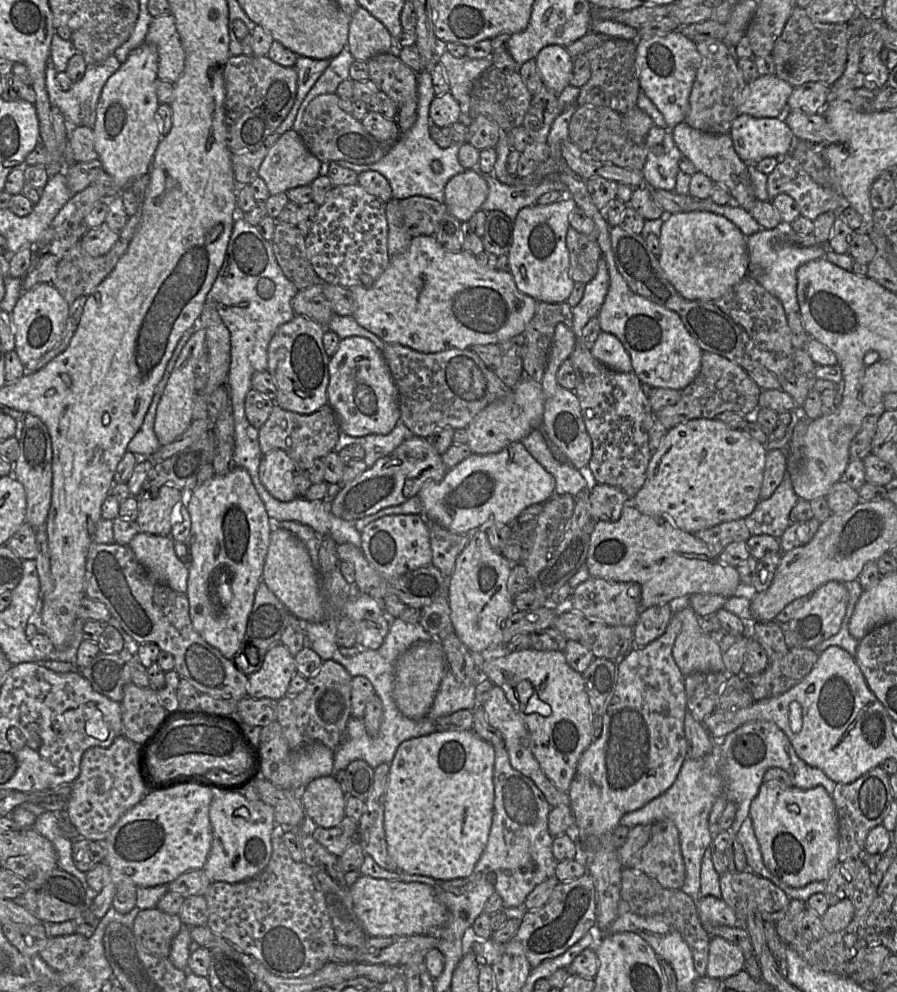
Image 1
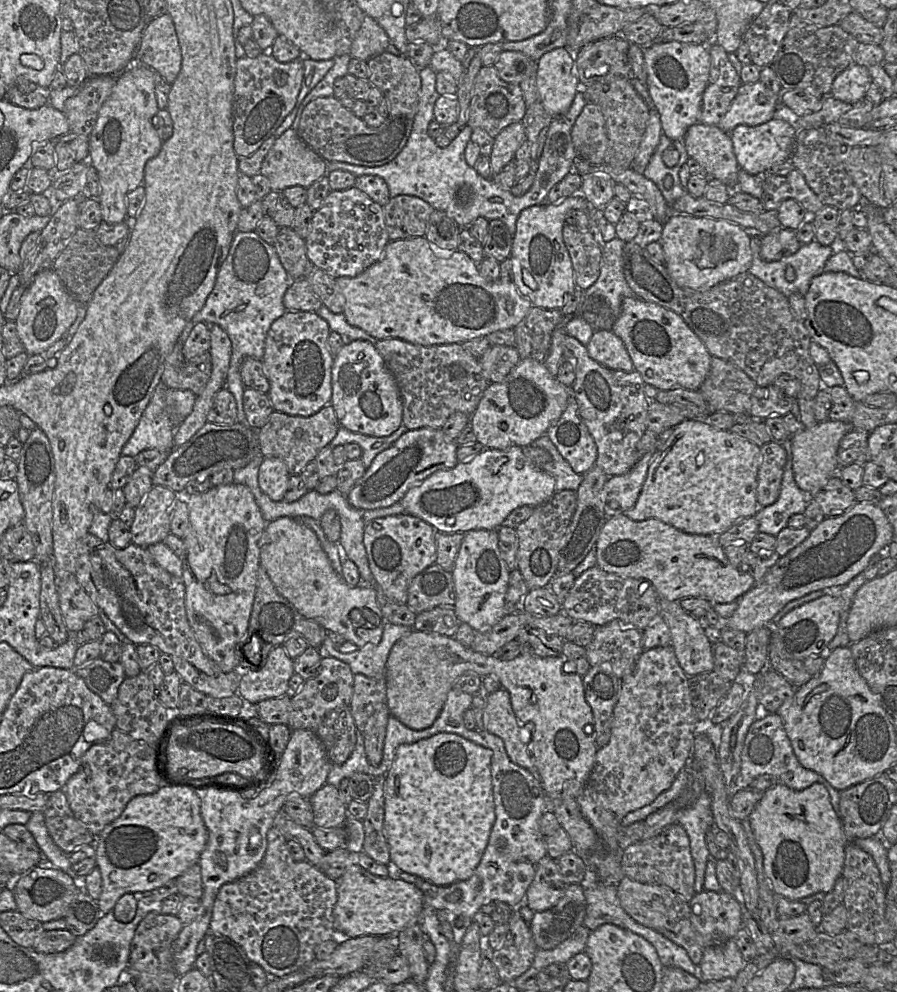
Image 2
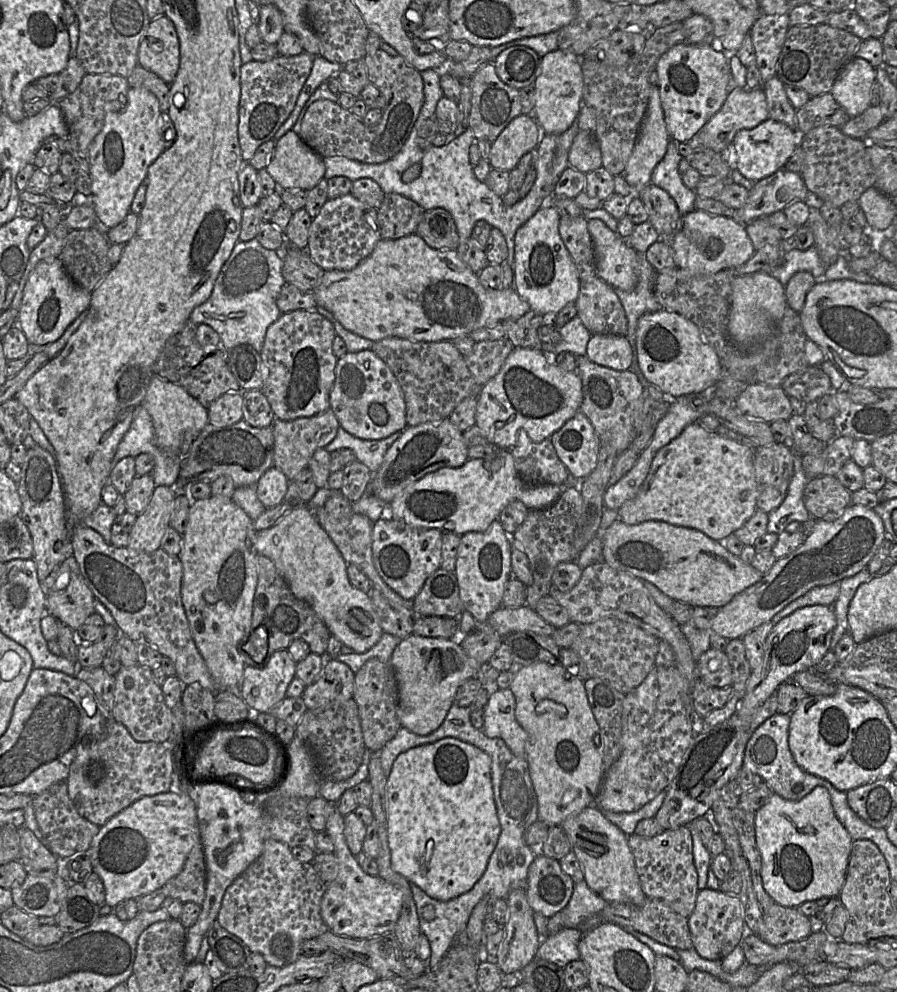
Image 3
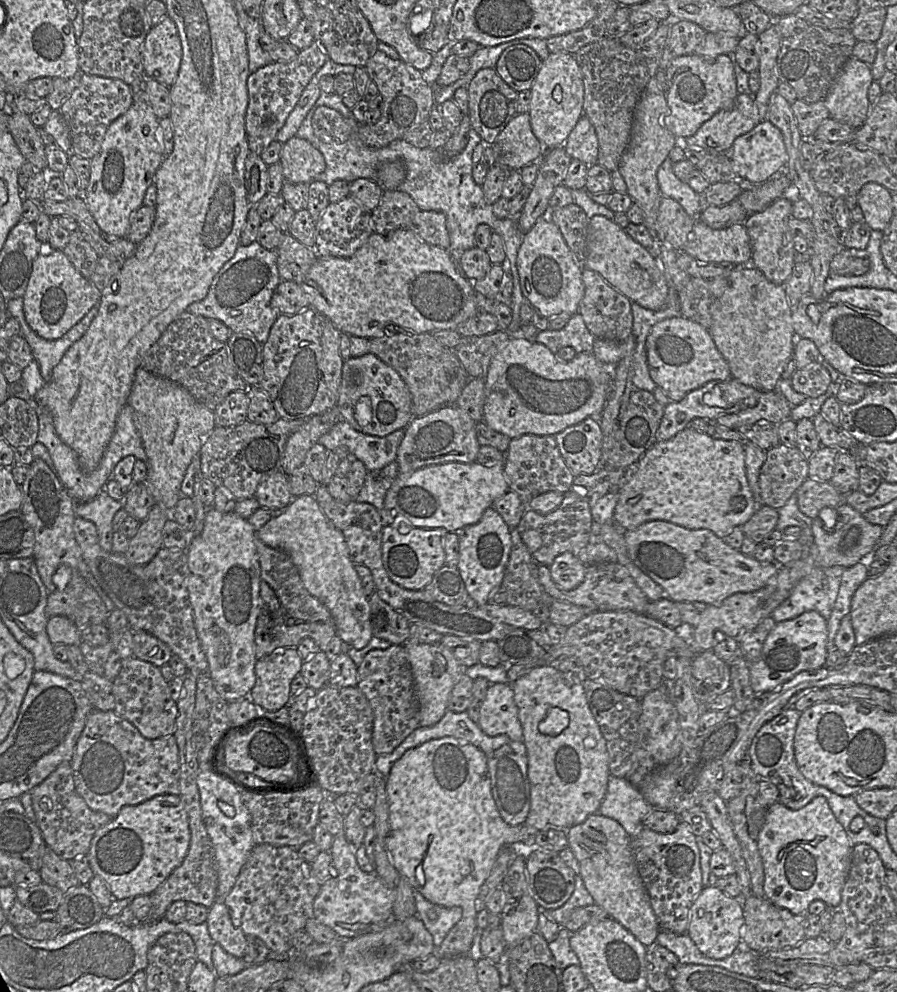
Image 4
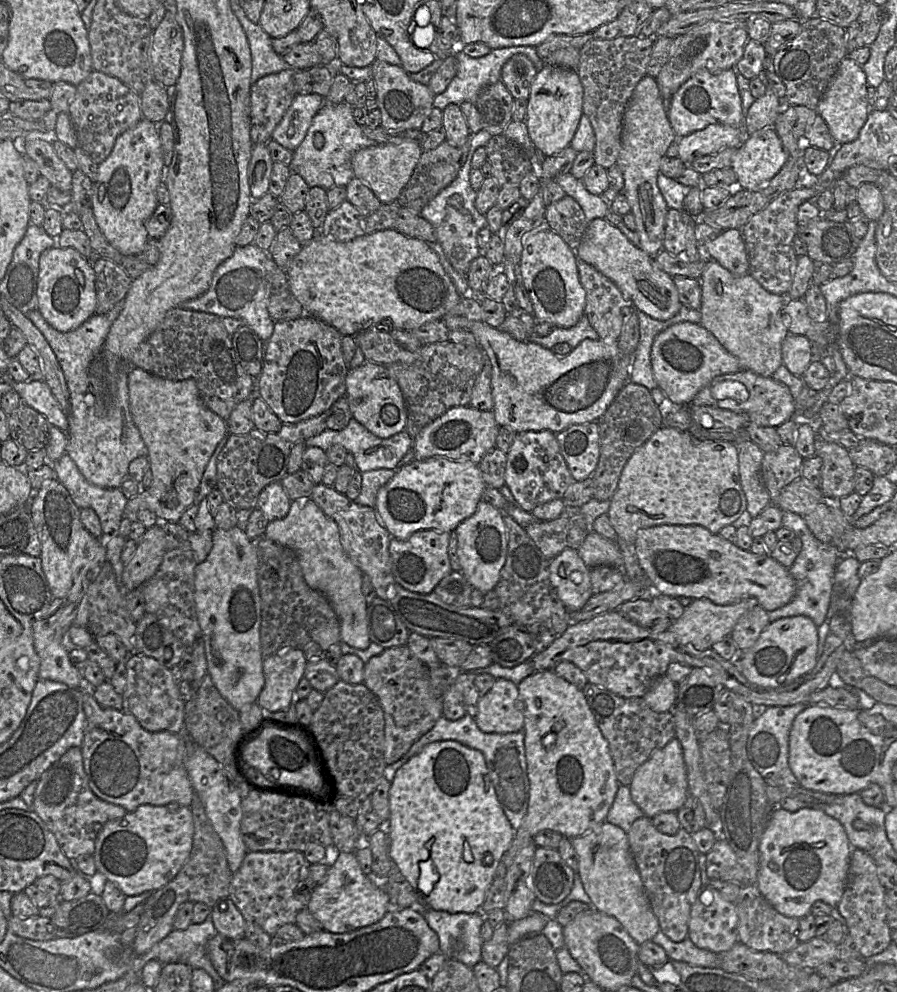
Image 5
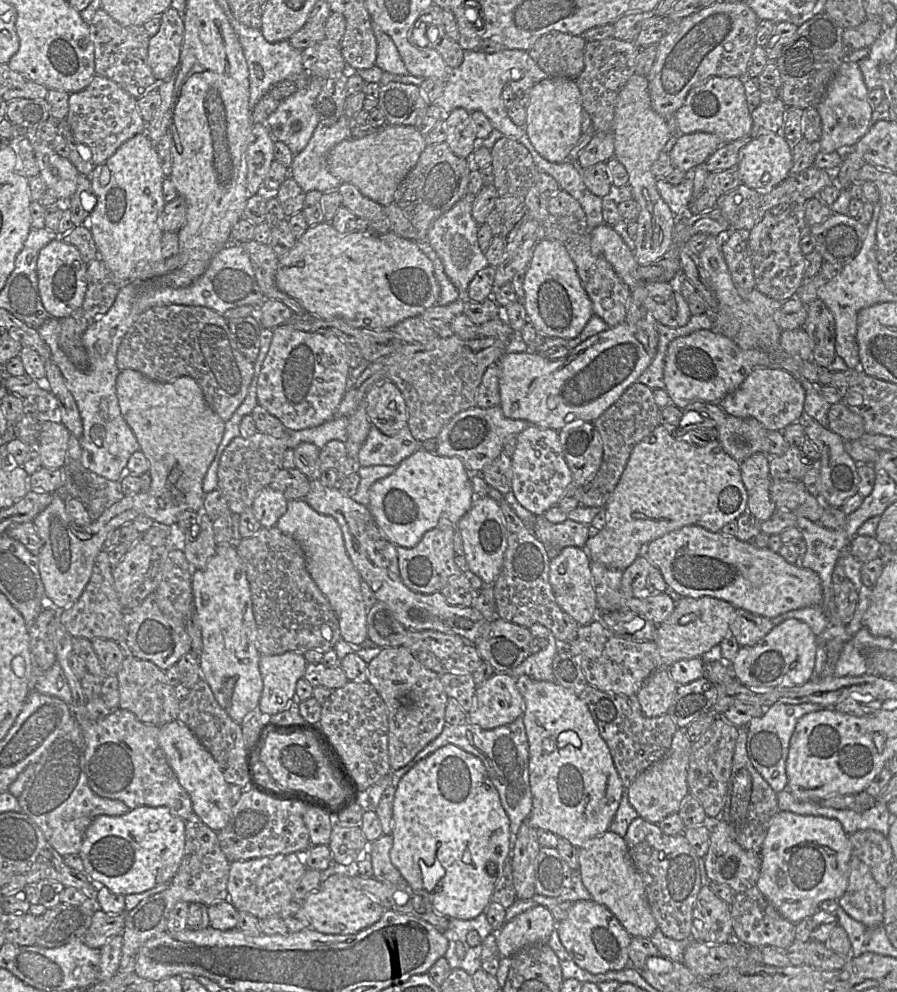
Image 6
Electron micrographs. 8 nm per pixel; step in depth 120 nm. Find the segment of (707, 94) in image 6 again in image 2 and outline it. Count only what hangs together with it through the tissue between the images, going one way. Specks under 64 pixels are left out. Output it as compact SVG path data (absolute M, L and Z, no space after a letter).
M672 41L641 47L647 71L648 91L660 113L663 133L672 141L683 139L688 128L700 120L702 97L710 71L708 46Z

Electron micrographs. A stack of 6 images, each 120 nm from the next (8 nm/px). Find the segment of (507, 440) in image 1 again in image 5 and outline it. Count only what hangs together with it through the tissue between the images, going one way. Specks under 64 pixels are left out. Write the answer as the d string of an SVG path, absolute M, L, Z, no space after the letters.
M483 321L472 322L468 330L486 352L492 366L495 420L500 427L510 428L516 433L560 433L573 425L596 422L605 414L623 386L630 382L631 357L621 353L617 342L585 339L567 356L556 356L550 349L530 341L518 341Z

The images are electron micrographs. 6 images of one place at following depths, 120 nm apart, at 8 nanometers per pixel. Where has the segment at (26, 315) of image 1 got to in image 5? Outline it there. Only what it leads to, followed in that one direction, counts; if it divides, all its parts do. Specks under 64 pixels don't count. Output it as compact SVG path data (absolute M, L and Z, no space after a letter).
M51 247L39 258L37 310L54 329L67 332L95 313L95 272L92 263L74 248Z

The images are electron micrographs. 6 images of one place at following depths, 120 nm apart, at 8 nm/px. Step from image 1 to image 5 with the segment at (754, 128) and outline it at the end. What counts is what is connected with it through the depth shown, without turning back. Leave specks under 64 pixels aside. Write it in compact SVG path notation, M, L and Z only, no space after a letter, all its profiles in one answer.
M766 127L749 136L736 149L731 167L739 187L758 191L768 186L788 158L774 127Z

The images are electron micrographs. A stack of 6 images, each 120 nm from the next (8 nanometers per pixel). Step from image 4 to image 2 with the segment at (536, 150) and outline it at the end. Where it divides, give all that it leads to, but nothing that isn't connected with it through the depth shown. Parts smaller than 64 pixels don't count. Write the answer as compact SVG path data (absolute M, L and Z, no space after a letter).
M522 121L507 126L496 136L490 154L493 175L501 172L509 162L515 159L516 151L525 140L527 136Z

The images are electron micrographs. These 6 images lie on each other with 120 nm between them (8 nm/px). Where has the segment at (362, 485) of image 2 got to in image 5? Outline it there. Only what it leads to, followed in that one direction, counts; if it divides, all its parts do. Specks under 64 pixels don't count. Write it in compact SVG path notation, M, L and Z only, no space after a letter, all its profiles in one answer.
M470 406L450 408L422 429L413 440L415 460L444 457L452 460L472 462L478 465L483 457L496 447L496 437L500 426L493 411L480 411Z

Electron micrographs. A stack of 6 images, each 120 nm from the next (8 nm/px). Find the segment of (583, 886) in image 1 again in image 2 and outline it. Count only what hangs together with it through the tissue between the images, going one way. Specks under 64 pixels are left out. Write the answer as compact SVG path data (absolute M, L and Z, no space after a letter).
M568 884L563 896L551 908L535 912L529 924L538 949L553 949L583 926L586 899L581 884Z

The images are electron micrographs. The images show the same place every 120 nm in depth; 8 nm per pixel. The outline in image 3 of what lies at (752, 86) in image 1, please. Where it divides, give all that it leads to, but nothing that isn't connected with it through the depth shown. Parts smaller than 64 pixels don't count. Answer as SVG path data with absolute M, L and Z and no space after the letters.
M733 86L721 109L688 141L694 147L695 152L698 149L712 149L721 153L732 142L736 133L742 129L753 129L760 123L769 119L769 112L766 102L766 96L762 86L755 89L740 88Z

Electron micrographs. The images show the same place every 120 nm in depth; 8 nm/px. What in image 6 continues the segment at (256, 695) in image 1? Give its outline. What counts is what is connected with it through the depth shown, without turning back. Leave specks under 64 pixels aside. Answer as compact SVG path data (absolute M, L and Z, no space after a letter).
M288 651L279 655L261 655L259 670L263 680L258 709L274 715L285 710L296 695L297 681L307 666L303 654Z

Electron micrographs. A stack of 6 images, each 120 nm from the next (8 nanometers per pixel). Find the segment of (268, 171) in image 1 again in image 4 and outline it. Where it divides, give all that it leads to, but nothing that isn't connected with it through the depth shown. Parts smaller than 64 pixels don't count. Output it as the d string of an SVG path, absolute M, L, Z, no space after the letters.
M297 136L283 143L279 163L285 182L311 183L326 169L323 154L310 142Z

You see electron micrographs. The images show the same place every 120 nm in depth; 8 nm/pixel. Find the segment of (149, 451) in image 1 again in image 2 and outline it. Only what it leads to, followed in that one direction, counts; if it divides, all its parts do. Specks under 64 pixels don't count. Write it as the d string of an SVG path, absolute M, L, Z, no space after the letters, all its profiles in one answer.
M160 381L145 408L134 432L122 448L121 455L137 456L147 449L171 452L174 445L175 425L168 413L166 392L168 386Z

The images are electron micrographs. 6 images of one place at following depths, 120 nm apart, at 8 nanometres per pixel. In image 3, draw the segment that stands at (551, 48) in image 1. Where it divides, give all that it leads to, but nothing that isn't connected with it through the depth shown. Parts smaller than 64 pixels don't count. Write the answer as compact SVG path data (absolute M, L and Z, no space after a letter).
M557 49L541 57L539 74L534 82L533 117L546 134L565 132L577 118L582 105L583 76L580 57L568 50Z

